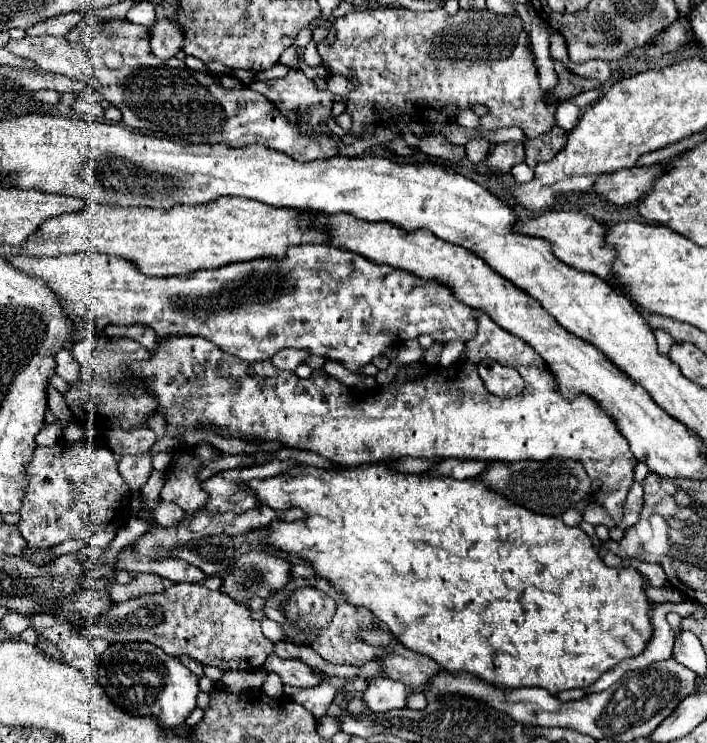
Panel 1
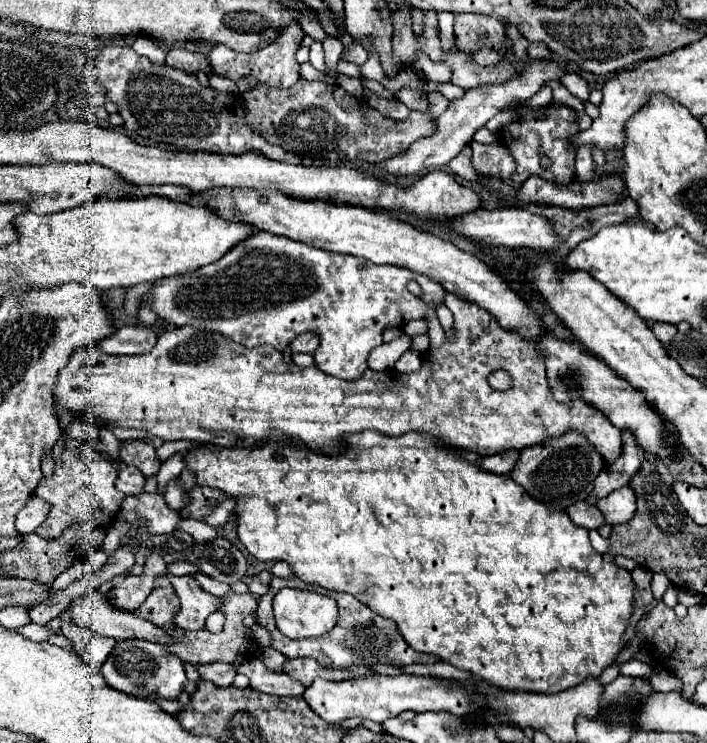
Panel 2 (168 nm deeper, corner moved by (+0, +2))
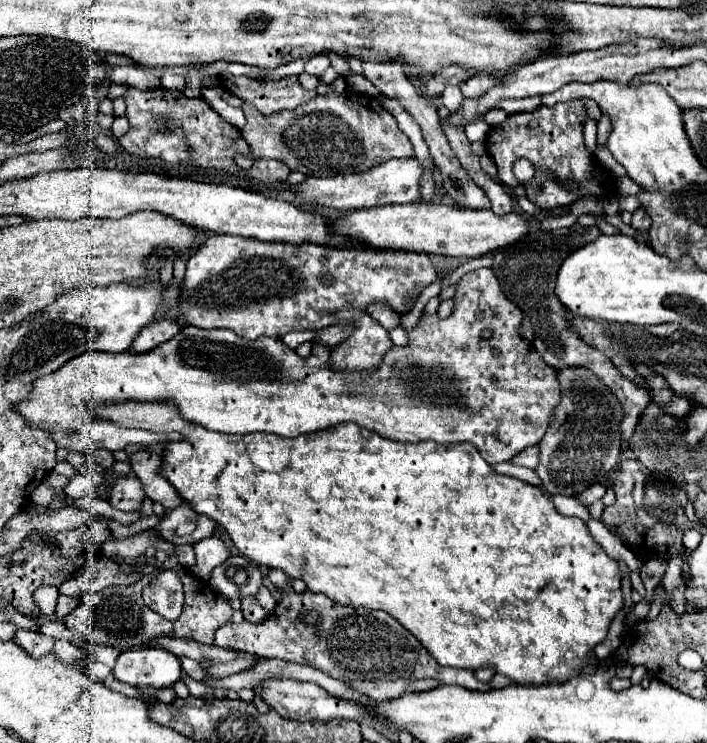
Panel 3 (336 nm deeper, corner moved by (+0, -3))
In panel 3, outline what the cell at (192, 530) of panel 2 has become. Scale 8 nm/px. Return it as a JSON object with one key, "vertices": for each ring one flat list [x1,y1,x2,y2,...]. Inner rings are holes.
{"vertices":[[208,537,208,539,202,539,198,543,192,545,194,547,194,553,196,553,196,565,190,569,190,573,198,579,210,579,210,573,216,565,224,563,228,559,228,549,226,545,222,543,220,537]]}

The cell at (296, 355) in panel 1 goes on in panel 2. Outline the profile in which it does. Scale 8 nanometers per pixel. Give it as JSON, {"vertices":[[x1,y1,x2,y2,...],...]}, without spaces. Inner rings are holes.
{"vertices":[[308,332,308,334,298,336,298,338,290,344,290,348,292,348,292,352,308,352,308,354,314,354,314,350,318,348,318,344,320,344,318,334,316,334,316,332]]}

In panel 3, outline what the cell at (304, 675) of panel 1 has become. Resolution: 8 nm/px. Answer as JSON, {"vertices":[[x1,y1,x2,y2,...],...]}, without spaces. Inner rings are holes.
{"vertices":[[396,679,396,681,358,681,350,683,352,689,358,693,364,693,370,697,374,703,390,701,396,699,404,693,420,693,420,691,430,691,438,687,440,683,436,679,422,679,422,681,410,681,410,679]]}

